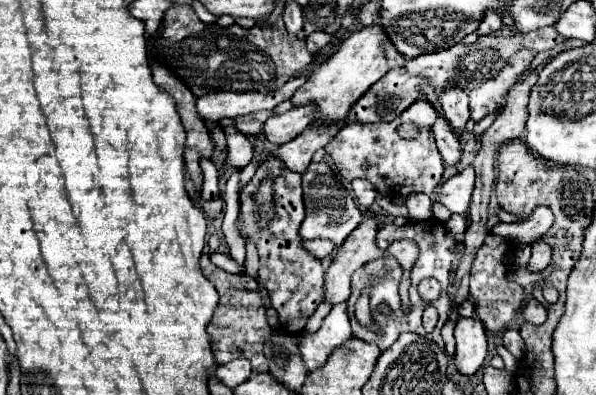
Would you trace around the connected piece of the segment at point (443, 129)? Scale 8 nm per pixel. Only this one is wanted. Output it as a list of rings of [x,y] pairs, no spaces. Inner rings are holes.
[[[438,113],[438,119],[436,119],[434,127],[432,127],[432,133],[436,137],[436,145],[438,145],[438,151],[440,151],[442,159],[444,159],[444,163],[450,165],[450,167],[456,167],[460,163],[460,159],[462,159],[462,145],[454,137],[454,133],[450,131],[450,125],[444,119],[442,113]]]

